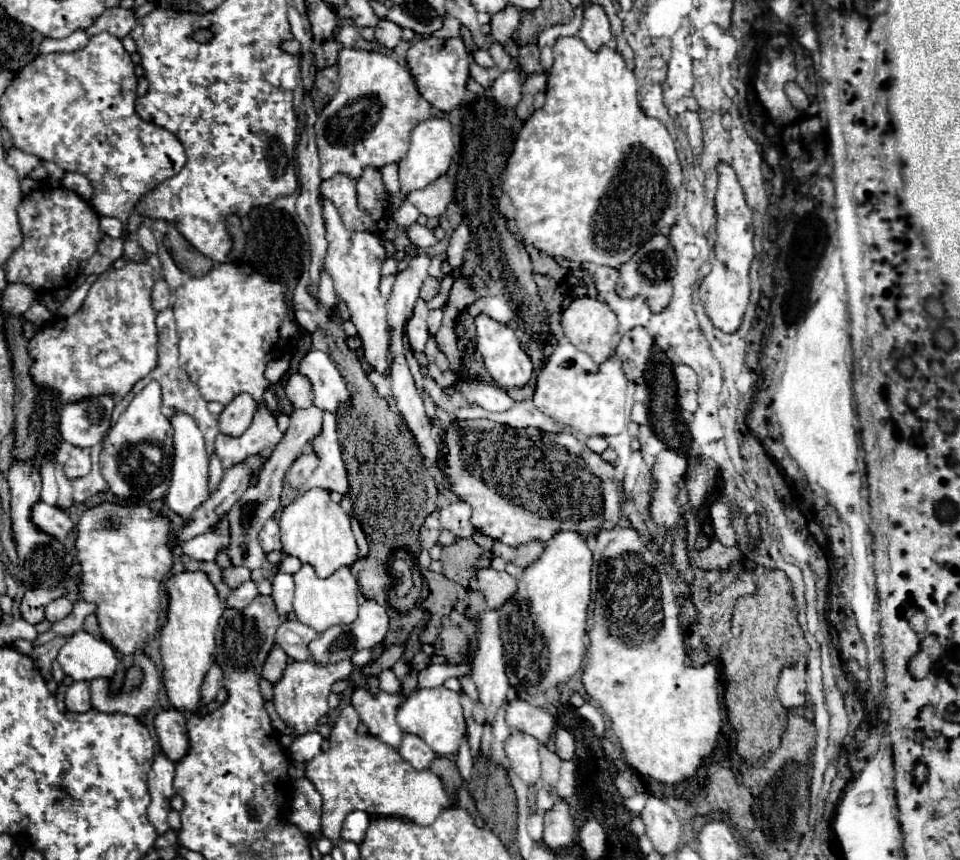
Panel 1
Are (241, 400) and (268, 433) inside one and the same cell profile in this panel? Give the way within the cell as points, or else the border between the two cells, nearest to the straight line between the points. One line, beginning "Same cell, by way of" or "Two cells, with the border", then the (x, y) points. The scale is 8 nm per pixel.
Two cells, with the border (220, 432), (229, 437), (240, 437), (253, 422), (256, 410)

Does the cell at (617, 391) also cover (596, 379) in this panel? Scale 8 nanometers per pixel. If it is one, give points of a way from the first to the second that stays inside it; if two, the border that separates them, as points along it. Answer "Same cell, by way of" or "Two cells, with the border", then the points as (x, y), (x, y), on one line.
Same cell, by way of (606, 386)

